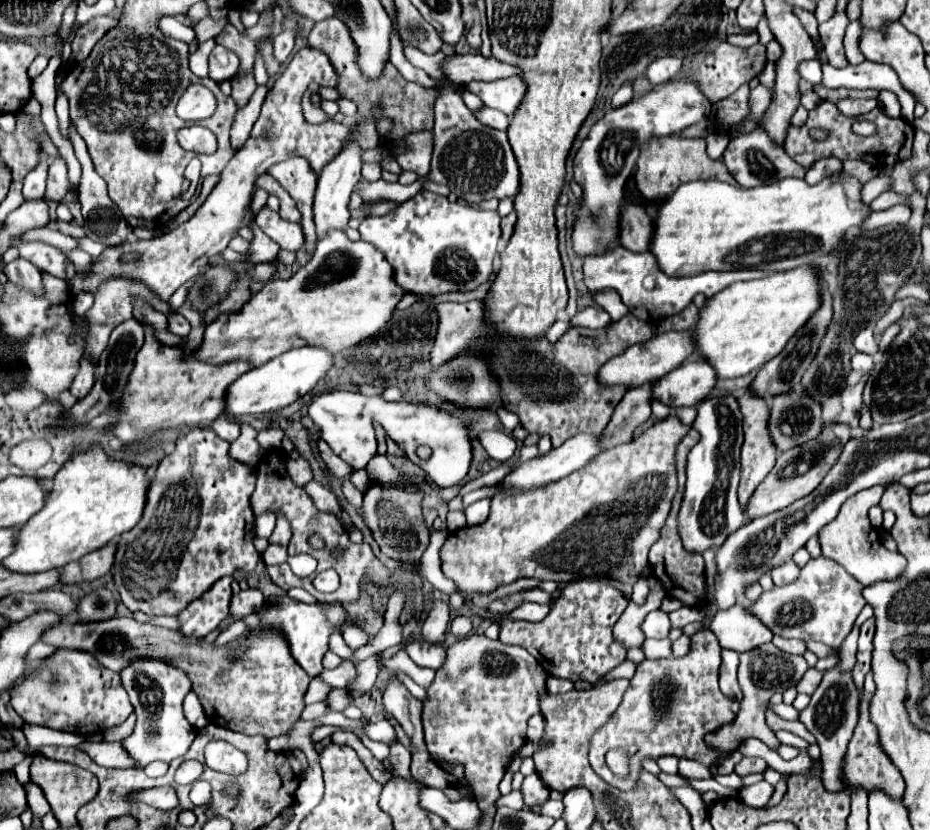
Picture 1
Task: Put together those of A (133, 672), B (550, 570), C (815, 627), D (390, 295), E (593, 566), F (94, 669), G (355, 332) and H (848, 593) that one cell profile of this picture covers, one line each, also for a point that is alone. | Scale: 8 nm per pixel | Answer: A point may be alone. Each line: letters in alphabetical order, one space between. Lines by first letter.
A
B E
C H
D G
F

